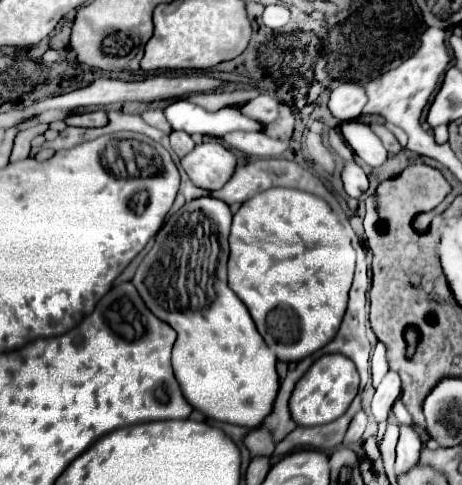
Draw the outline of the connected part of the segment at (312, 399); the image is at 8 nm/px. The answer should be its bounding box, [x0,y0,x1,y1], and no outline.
[289,353,359,427]

